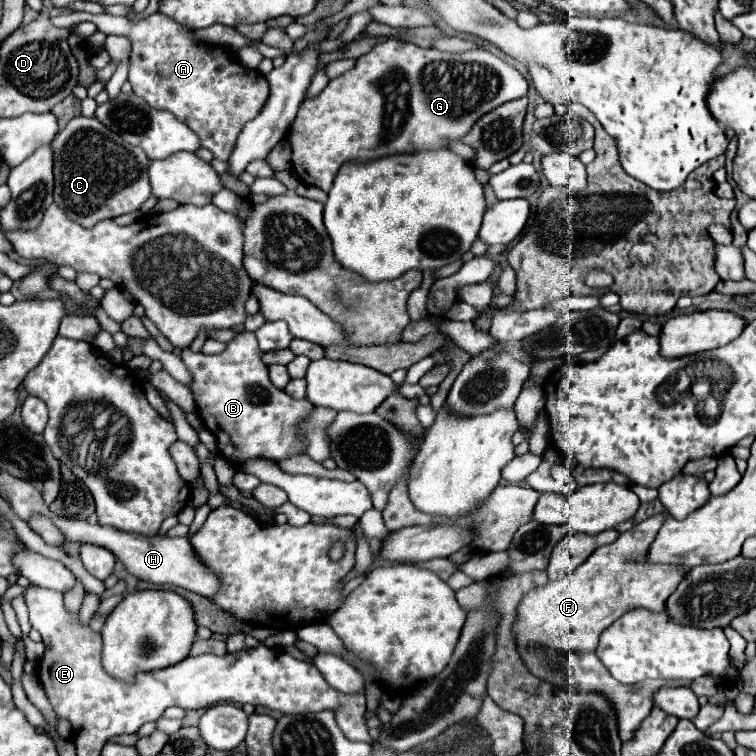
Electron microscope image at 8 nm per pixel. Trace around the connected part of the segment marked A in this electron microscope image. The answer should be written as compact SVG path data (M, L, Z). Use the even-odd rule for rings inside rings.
M63 12L51 18L55 26L71 28L79 22L93 22L103 34L127 36L133 44L129 58L129 82L133 92L151 108L167 110L187 124L201 138L201 146L211 150L215 158L229 160L237 136L243 126L253 120L269 98L269 84L259 70L245 68L225 46L209 48L195 38L195 32L165 14L157 12L139 22L111 14Z

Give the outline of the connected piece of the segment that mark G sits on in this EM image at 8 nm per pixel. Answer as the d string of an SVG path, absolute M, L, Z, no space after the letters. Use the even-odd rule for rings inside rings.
M389 38L375 44L371 52L361 56L349 72L331 80L317 98L301 104L297 118L293 120L295 130L289 130L287 134L293 148L293 170L303 184L311 184L327 192L345 160L363 162L399 152L443 148L449 138L461 138L467 134L475 120L479 120L485 112L525 94L527 80L523 74L487 50L477 48L463 54L451 54Z

